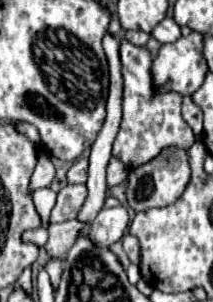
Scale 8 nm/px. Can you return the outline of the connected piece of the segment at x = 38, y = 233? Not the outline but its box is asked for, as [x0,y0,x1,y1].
[21,227,47,247]

